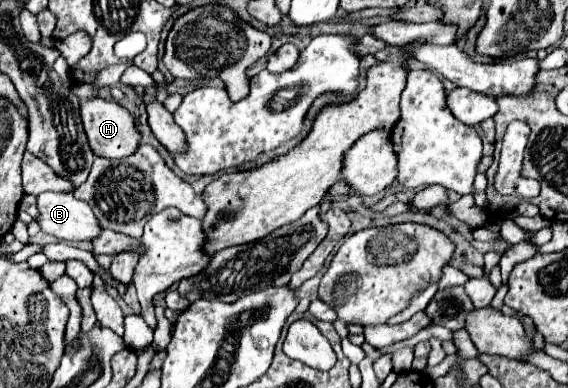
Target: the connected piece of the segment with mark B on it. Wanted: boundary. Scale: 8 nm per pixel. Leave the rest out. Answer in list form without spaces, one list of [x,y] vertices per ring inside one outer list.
[[[46,191],[44,195],[36,197],[36,209],[38,209],[36,223],[42,227],[44,233],[54,235],[58,239],[92,241],[100,233],[100,225],[94,217],[90,205],[76,199],[72,193],[50,193],[50,191]]]

